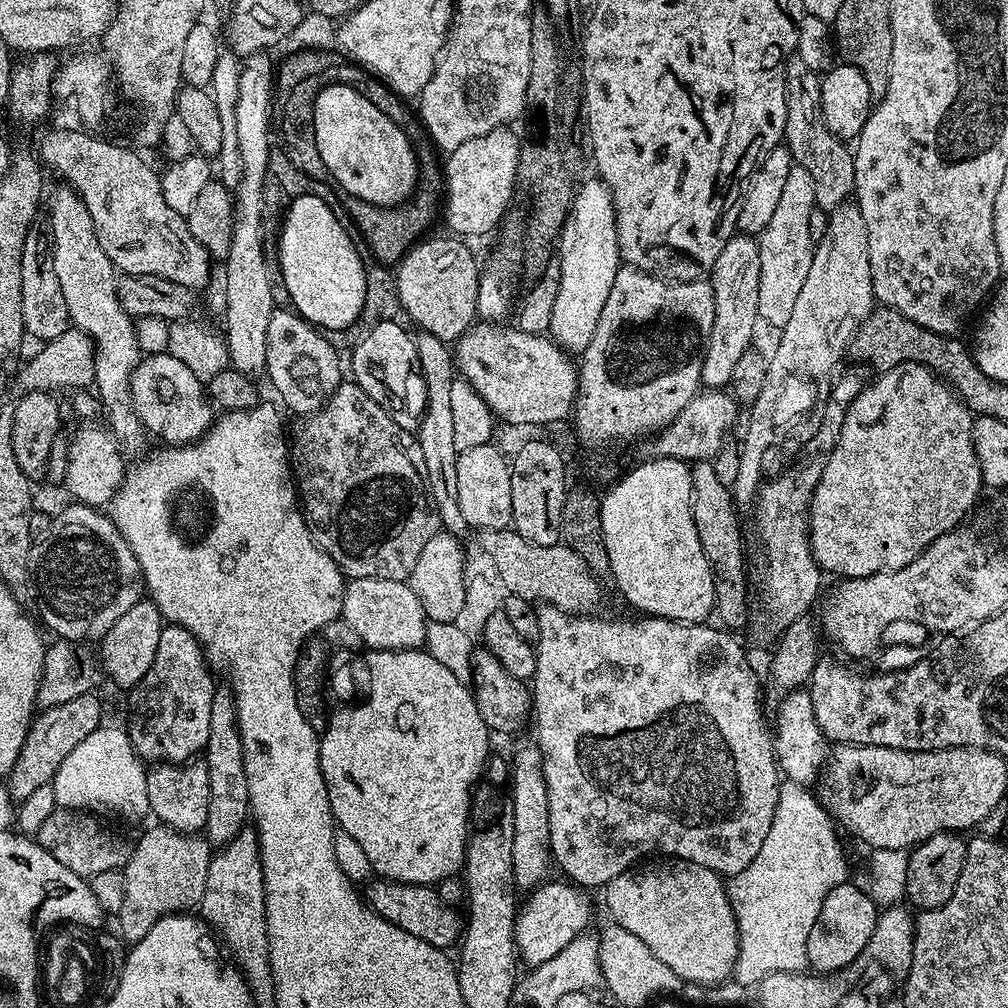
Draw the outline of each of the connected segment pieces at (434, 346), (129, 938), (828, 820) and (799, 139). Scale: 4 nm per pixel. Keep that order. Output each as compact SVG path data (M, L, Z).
M417 331L414 339L418 350L418 362L422 378L426 382L426 410L414 435L422 450L422 462L426 462L426 483L430 503L440 515L440 526L450 535L463 537L469 531L462 509L458 507L458 458L460 452L454 446L454 417L450 411L450 386L457 379L454 352L445 341L434 338L434 334Z
M155 827L146 829L140 841L131 845L128 861L122 869L126 894L123 895L122 910L115 913L114 920L121 941L129 945L146 938L150 926L163 916L175 916L195 909L202 902L202 894L206 894L206 870L210 870L214 855L207 839L200 834Z
M785 779L781 783L774 822L770 822L770 830L766 830L762 848L758 850L754 862L750 862L742 874L731 877L726 884L740 935L734 980L745 986L755 986L762 978L772 974L804 972L808 968L806 938L810 938L810 930L818 919L818 910L822 910L826 894L849 879L848 860L836 838L838 830L833 817L827 807L817 797L816 801L808 791L805 785L796 784L793 780Z
M797 54L787 57L784 66L786 90L786 126L783 143L790 150L795 167L807 170L814 178L816 207L831 210L845 203L853 195L854 152L845 141L830 134L830 126L822 118L821 77L802 62Z

